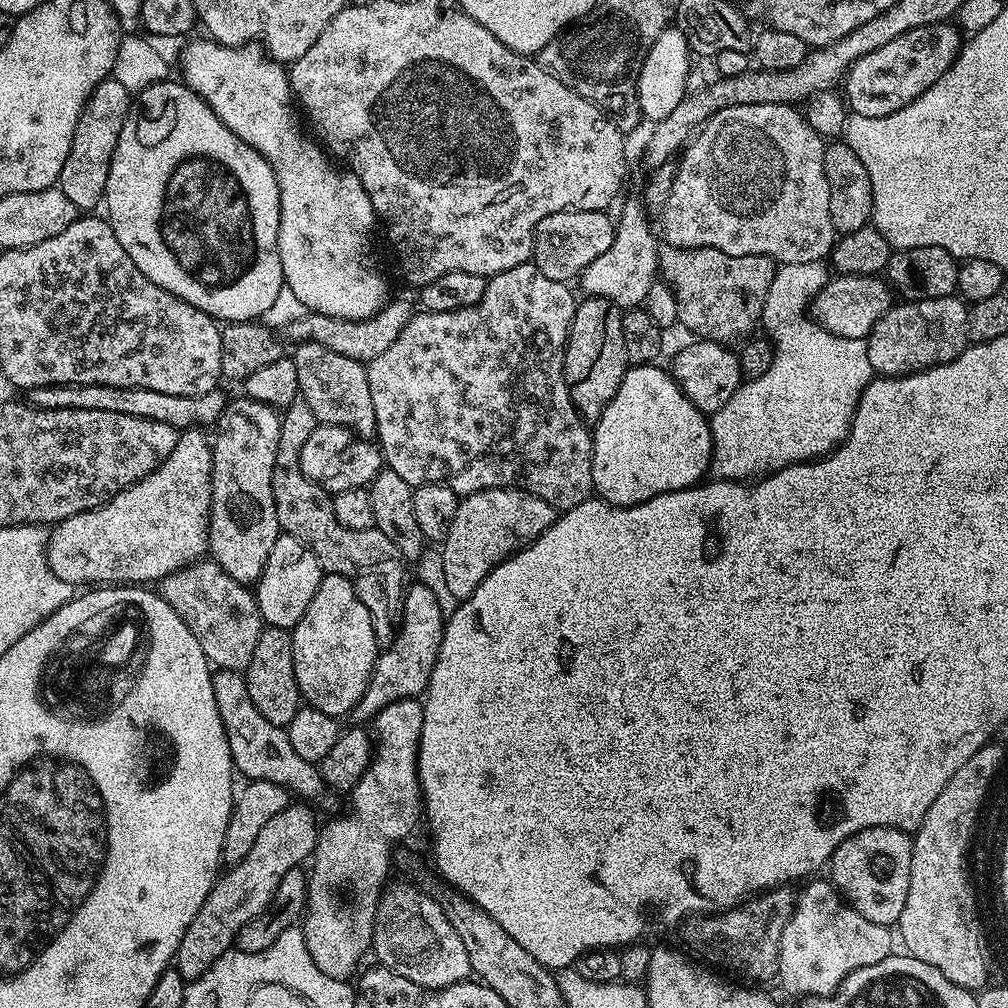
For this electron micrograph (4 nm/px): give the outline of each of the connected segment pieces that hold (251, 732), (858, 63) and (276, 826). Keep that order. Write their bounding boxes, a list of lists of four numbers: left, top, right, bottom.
[[213,669,328,802],[842,22,962,118],[174,802,318,982]]

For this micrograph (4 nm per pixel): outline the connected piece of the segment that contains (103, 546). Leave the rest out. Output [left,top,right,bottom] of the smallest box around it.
[48,426,212,586]

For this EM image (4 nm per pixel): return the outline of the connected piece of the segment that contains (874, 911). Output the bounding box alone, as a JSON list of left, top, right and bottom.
[830,826,913,926]

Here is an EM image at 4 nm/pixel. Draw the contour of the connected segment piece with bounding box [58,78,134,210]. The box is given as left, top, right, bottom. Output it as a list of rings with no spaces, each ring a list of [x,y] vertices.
[[[115,78],[103,80],[90,94],[78,118],[74,142],[70,142],[70,154],[66,154],[66,162],[62,162],[62,174],[58,181],[62,194],[74,202],[77,210],[95,209],[92,207],[103,201],[106,178],[114,158],[114,146],[118,146],[118,134],[122,134],[122,122],[126,122],[126,114],[132,107],[133,99],[133,93]]]

